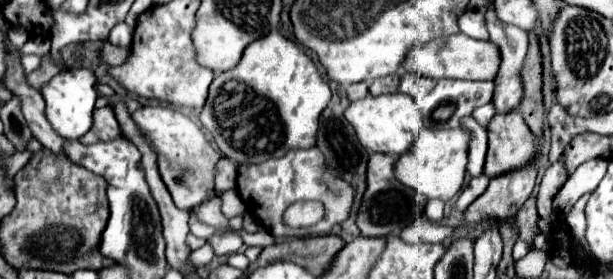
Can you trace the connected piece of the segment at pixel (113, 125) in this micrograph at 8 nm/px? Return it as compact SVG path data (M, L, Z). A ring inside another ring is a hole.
M104 107L104 109L94 111L92 129L86 135L82 135L78 141L84 143L84 145L92 145L92 143L98 143L98 141L118 139L120 135L122 135L122 131L120 131L120 125L118 125L118 121L114 117L112 107Z

